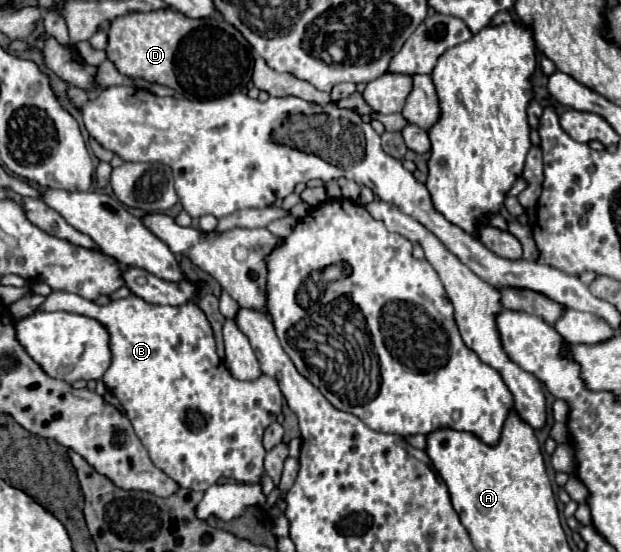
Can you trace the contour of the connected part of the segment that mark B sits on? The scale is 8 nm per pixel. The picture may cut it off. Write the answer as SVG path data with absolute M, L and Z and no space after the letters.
M51 292L41 304L41 310L55 312L67 310L97 318L107 326L113 346L113 366L105 372L105 386L119 404L125 408L127 418L131 420L135 434L151 452L151 462L171 476L181 488L189 490L207 490L217 484L219 478L233 478L243 484L261 482L265 468L263 432L269 424L277 420L283 406L283 394L277 386L277 380L261 374L257 380L237 380L229 374L225 364L215 352L213 330L195 302L181 306L153 306L135 294L109 302L105 306L85 300L71 292Z

